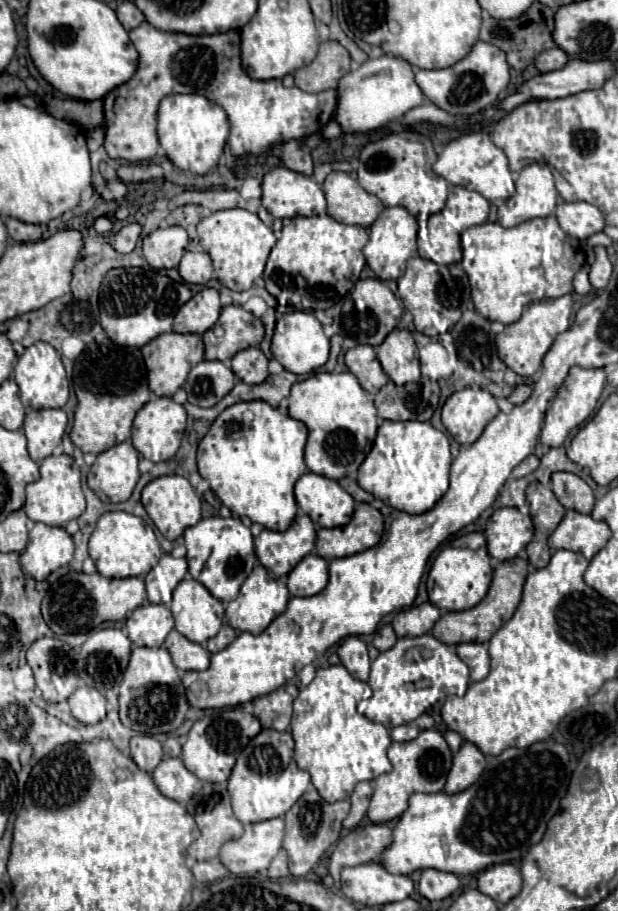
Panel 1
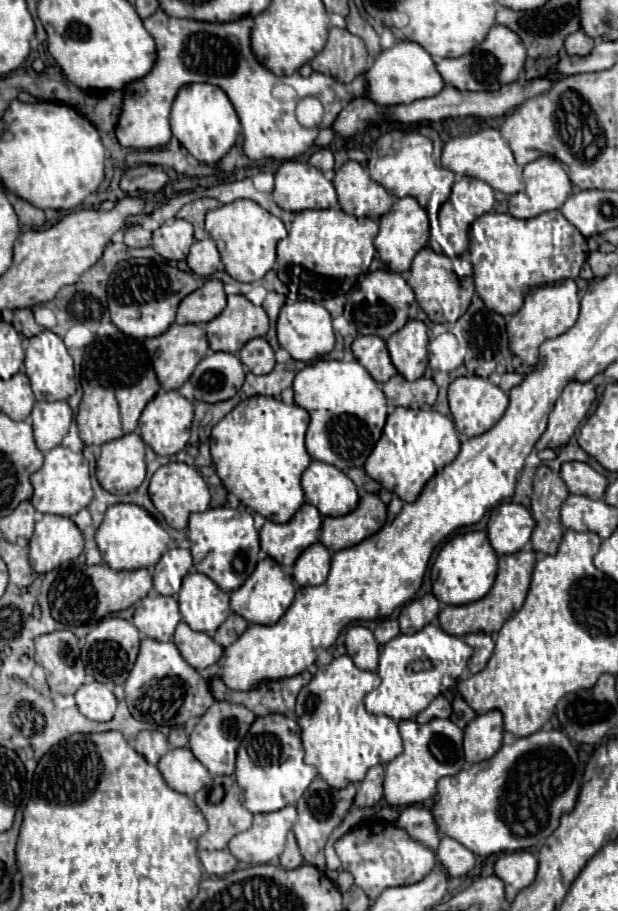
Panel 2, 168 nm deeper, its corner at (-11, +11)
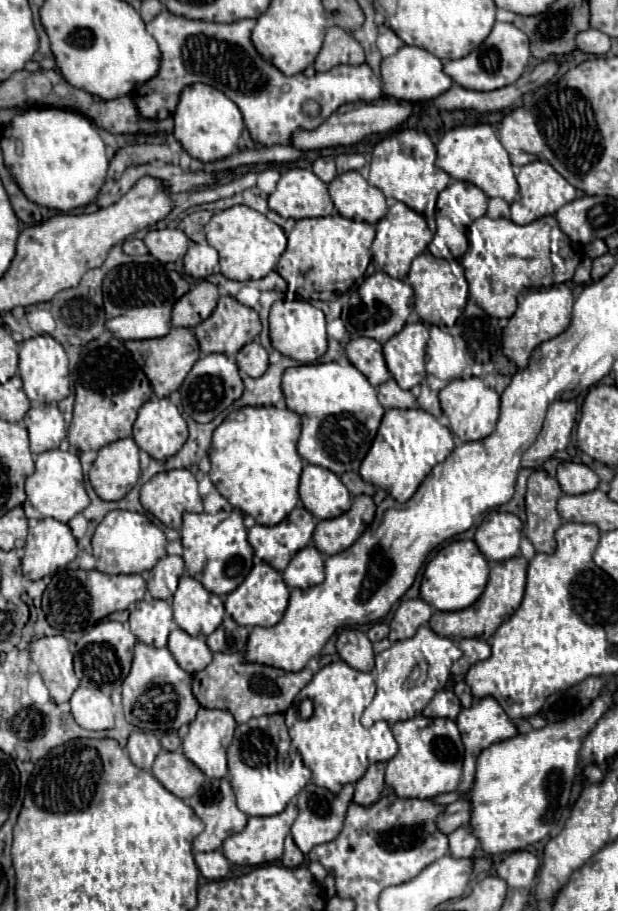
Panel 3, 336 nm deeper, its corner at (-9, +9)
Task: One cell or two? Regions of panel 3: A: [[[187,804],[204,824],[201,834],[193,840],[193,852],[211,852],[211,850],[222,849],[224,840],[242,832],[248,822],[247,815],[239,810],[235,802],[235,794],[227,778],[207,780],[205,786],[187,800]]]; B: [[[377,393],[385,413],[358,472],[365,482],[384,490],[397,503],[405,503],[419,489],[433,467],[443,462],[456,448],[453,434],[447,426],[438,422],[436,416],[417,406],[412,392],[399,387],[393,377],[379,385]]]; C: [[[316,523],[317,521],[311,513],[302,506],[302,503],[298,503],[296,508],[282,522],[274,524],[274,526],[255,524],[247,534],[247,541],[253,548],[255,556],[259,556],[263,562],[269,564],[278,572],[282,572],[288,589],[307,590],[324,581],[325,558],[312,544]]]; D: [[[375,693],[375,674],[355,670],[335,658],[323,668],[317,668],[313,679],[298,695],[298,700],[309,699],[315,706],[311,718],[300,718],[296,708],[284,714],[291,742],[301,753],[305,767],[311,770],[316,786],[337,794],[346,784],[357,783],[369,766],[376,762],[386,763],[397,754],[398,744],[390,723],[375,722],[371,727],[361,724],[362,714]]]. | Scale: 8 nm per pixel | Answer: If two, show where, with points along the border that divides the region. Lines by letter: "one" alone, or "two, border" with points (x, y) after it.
A: one
B: two, border (416, 406), (412, 408), (385, 409)
C: two, border (311, 544), (307, 544), (302, 548), (282, 571)
D: one

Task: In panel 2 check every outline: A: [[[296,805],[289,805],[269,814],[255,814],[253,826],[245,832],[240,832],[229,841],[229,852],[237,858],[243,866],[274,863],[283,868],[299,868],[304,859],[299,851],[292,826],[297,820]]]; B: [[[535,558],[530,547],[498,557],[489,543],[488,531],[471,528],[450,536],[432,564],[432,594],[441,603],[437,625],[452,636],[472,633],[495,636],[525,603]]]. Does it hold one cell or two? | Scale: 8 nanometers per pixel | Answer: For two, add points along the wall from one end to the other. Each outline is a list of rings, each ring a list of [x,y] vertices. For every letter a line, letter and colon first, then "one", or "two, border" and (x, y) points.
A: two, border (291, 831), (286, 834), (283, 850), (277, 860), (278, 863)
B: two, border (498, 557), (494, 581), (485, 595), (468, 603), (441, 605)

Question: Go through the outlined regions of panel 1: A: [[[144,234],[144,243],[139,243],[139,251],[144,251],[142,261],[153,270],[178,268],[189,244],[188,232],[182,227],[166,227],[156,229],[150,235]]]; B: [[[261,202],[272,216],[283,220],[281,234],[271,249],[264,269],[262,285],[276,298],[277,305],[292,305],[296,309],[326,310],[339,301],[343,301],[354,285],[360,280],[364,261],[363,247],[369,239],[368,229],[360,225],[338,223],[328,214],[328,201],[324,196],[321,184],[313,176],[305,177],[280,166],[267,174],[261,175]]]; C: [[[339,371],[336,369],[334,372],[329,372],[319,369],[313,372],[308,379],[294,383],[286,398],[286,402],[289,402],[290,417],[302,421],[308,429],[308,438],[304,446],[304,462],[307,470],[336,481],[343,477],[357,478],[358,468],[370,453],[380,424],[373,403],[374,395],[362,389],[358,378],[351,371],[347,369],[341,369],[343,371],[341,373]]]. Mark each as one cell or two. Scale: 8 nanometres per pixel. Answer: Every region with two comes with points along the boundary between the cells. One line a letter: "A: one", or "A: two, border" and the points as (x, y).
A: one
B: two, border (326, 201), (326, 211), (324, 214), (314, 216), (299, 215), (286, 217), (283, 220)
C: one

